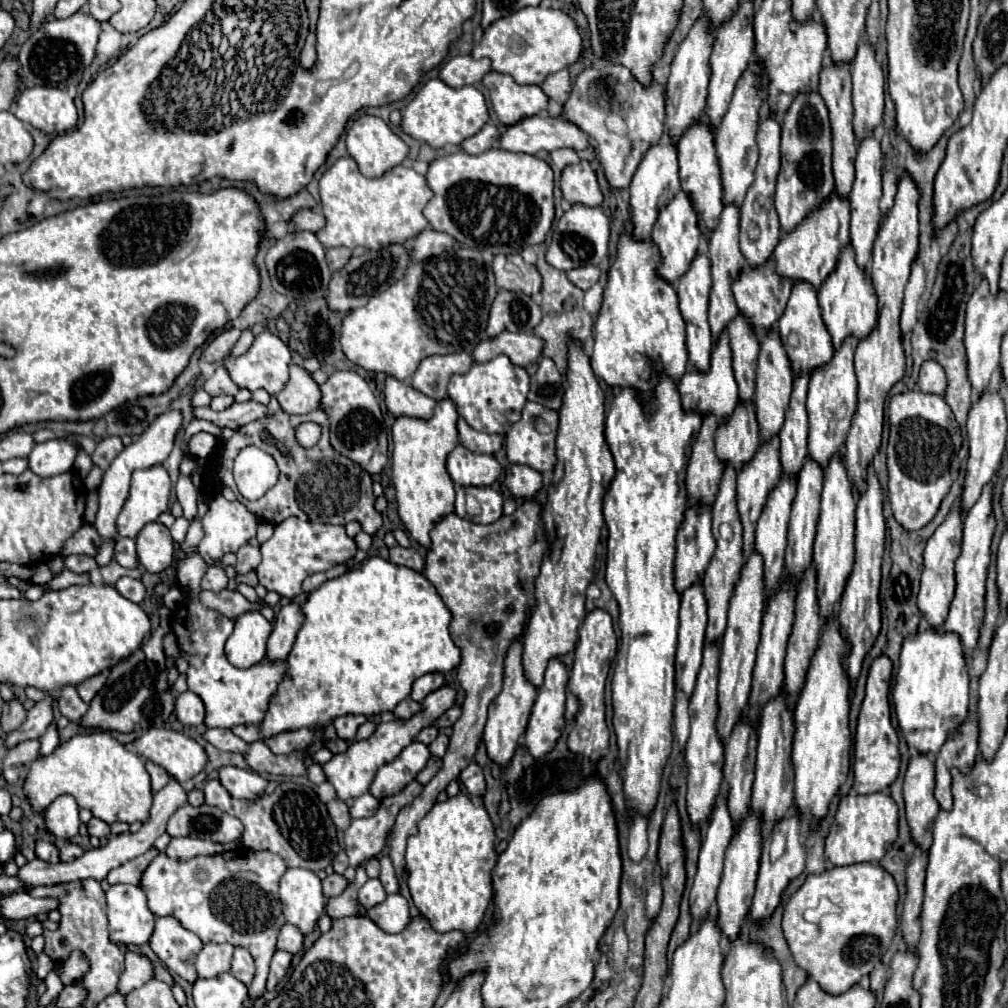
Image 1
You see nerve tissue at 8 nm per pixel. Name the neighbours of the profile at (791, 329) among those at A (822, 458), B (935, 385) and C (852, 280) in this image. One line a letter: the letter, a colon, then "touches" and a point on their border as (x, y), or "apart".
A: touches (823, 364)
B: apart
C: touches (823, 322)

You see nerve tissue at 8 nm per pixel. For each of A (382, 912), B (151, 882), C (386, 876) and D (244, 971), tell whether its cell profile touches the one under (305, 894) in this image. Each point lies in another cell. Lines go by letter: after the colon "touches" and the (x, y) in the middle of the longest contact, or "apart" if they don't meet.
A: apart
B: touches (279, 898)
C: apart
D: apart

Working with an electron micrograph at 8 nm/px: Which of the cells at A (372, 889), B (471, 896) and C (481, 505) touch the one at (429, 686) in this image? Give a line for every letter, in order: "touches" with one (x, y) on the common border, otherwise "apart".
A: apart
B: apart
C: apart

